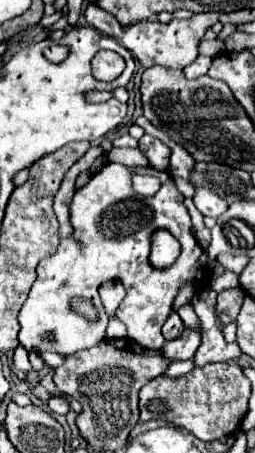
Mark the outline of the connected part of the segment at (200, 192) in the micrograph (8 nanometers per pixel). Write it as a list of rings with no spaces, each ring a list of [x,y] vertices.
[[[196,187],[196,193],[194,193],[194,203],[198,207],[198,211],[206,217],[220,217],[228,205],[224,199],[220,199],[216,193],[212,193],[210,189],[206,187]]]

